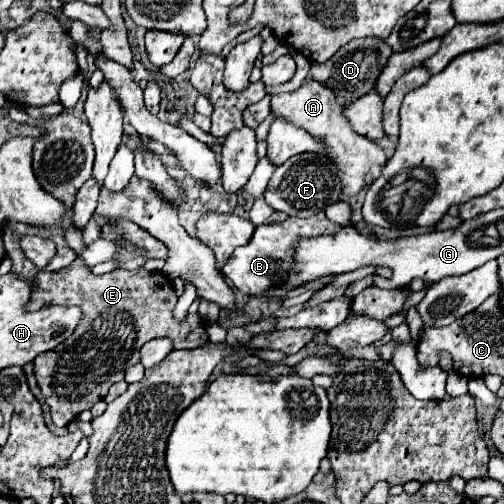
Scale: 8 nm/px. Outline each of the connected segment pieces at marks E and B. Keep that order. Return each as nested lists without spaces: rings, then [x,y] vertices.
[[[26,235],[20,239],[20,247],[39,268],[33,278],[37,292],[28,301],[25,311],[34,312],[49,305],[69,305],[80,307],[84,313],[68,341],[34,359],[34,375],[42,397],[50,405],[56,427],[66,427],[82,411],[104,399],[110,385],[124,379],[124,371],[140,361],[140,349],[146,341],[170,337],[176,349],[194,349],[208,343],[204,319],[200,315],[188,315],[184,323],[178,323],[172,317],[176,295],[172,283],[162,273],[146,273],[140,267],[134,271],[116,269],[112,273],[92,275],[90,267],[78,258],[65,269],[49,273],[42,268],[56,253],[54,242],[38,235]]]
[[[324,213],[312,215],[308,219],[288,217],[282,223],[260,225],[260,227],[256,227],[252,239],[246,245],[238,247],[230,255],[228,263],[222,267],[222,275],[228,277],[234,283],[234,287],[238,291],[242,291],[244,295],[258,295],[258,293],[270,289],[272,285],[280,283],[288,275],[288,269],[294,263],[292,247],[296,245],[298,239],[302,239],[302,237],[316,237],[316,235],[334,235],[338,229],[340,229],[340,225],[328,221],[328,217]]]

